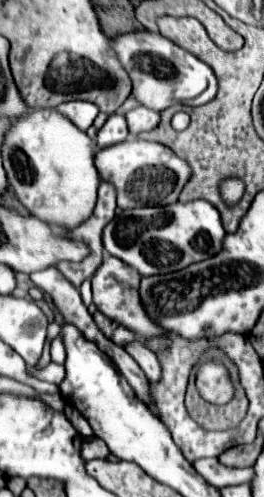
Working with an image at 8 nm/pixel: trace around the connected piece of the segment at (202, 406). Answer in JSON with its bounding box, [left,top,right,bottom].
[186,376,246,430]

